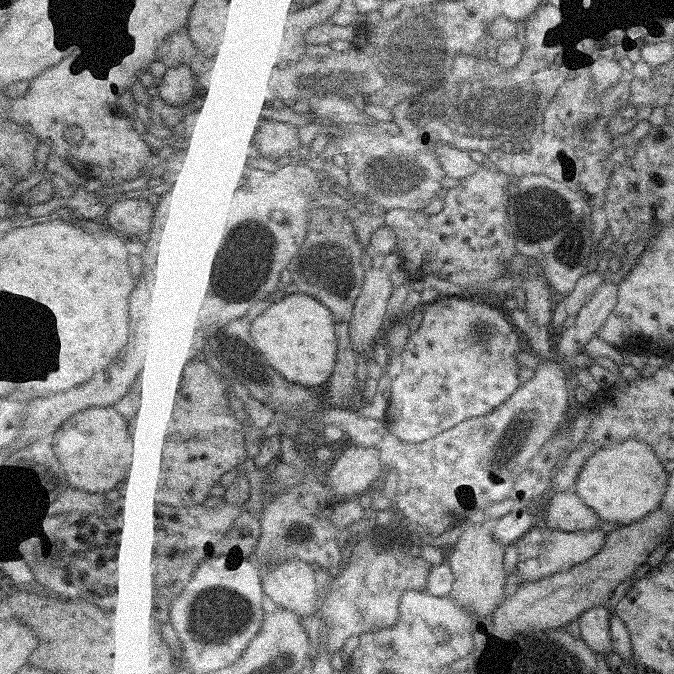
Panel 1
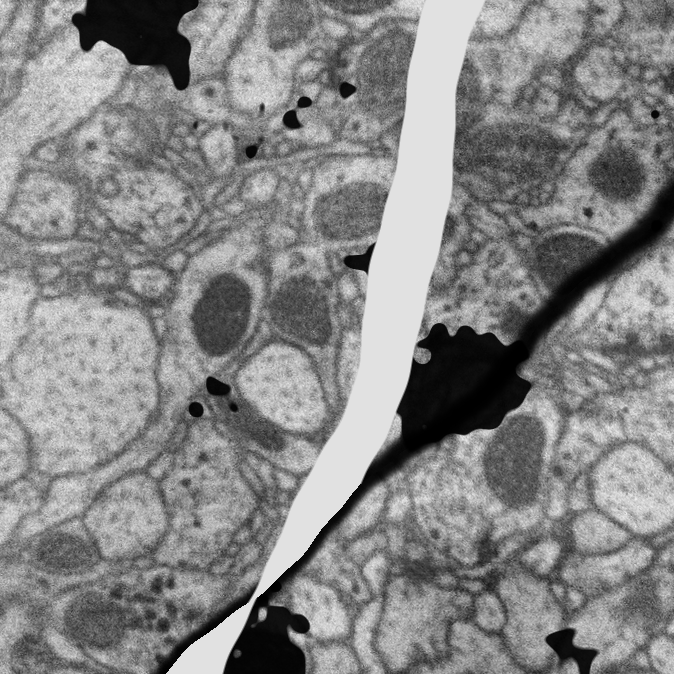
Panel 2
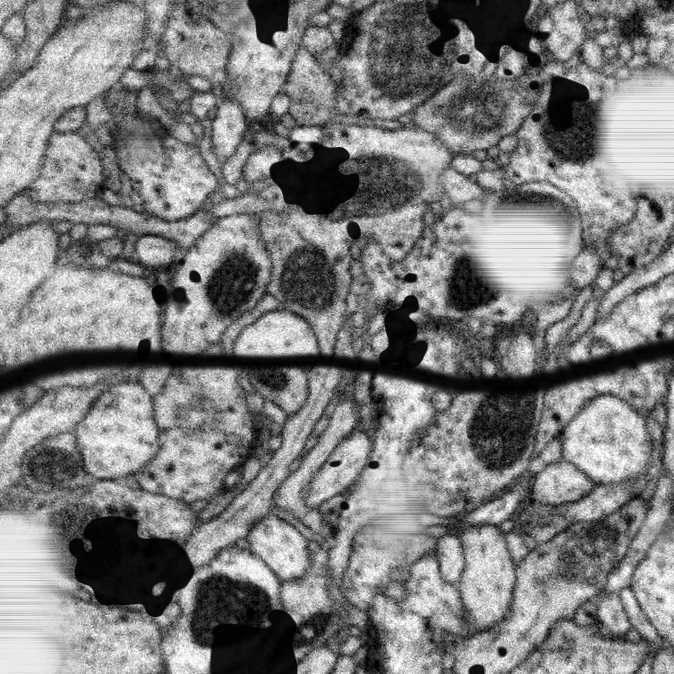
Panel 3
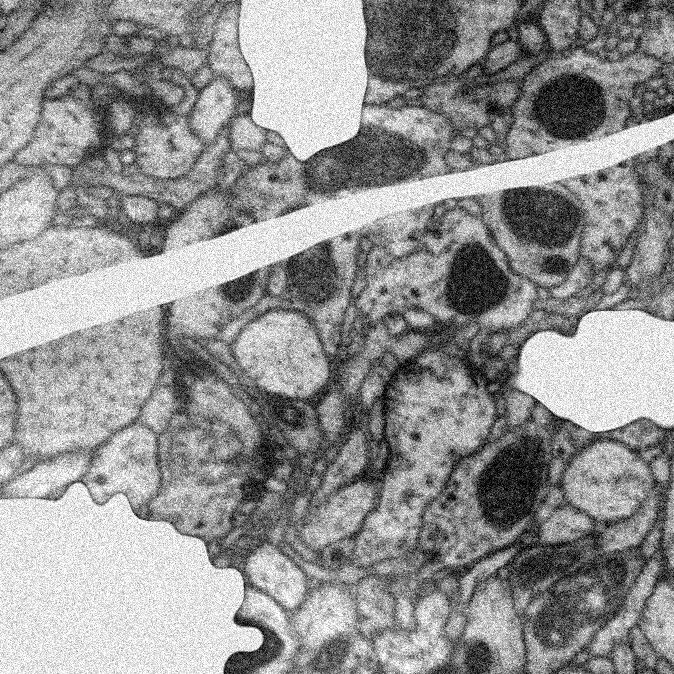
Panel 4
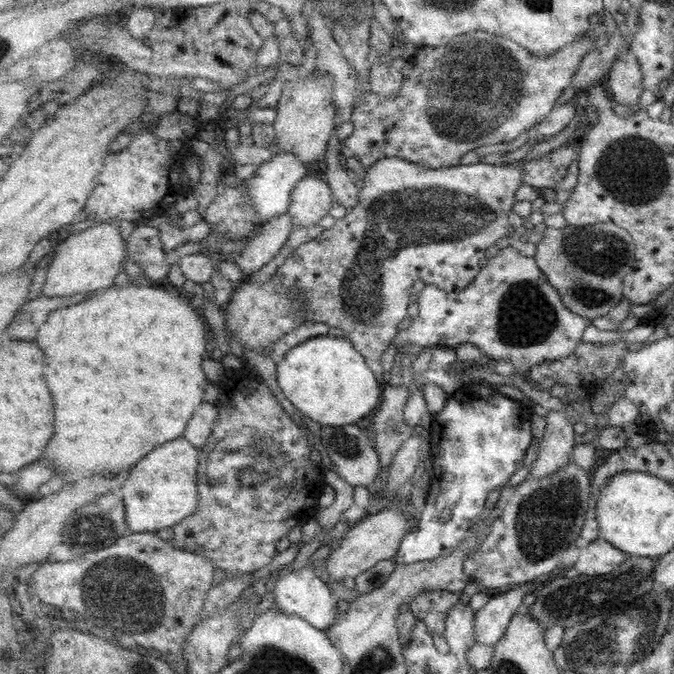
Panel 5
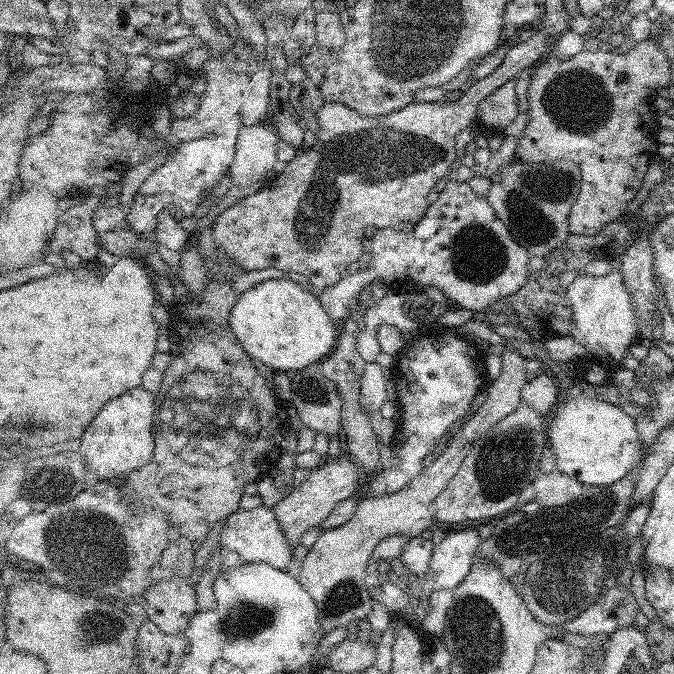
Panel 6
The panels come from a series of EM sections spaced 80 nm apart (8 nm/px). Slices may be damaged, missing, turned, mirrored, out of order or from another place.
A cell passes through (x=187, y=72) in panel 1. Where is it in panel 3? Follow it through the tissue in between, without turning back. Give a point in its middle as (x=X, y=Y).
(x=229, y=129)

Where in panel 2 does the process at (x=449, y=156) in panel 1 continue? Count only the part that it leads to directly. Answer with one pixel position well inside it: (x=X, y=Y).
(x=492, y=224)

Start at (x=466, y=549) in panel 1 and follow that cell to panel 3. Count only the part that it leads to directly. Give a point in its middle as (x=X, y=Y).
(x=488, y=586)

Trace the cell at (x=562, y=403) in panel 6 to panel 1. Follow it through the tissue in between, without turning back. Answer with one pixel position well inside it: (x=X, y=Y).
(x=623, y=482)

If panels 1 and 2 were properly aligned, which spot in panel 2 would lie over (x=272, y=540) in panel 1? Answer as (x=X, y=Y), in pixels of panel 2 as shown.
(x=304, y=576)

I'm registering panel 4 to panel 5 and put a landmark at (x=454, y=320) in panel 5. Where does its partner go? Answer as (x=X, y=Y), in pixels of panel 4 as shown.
(x=403, y=289)

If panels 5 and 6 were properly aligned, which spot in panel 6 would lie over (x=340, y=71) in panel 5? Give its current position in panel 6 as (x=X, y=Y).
(x=265, y=41)

